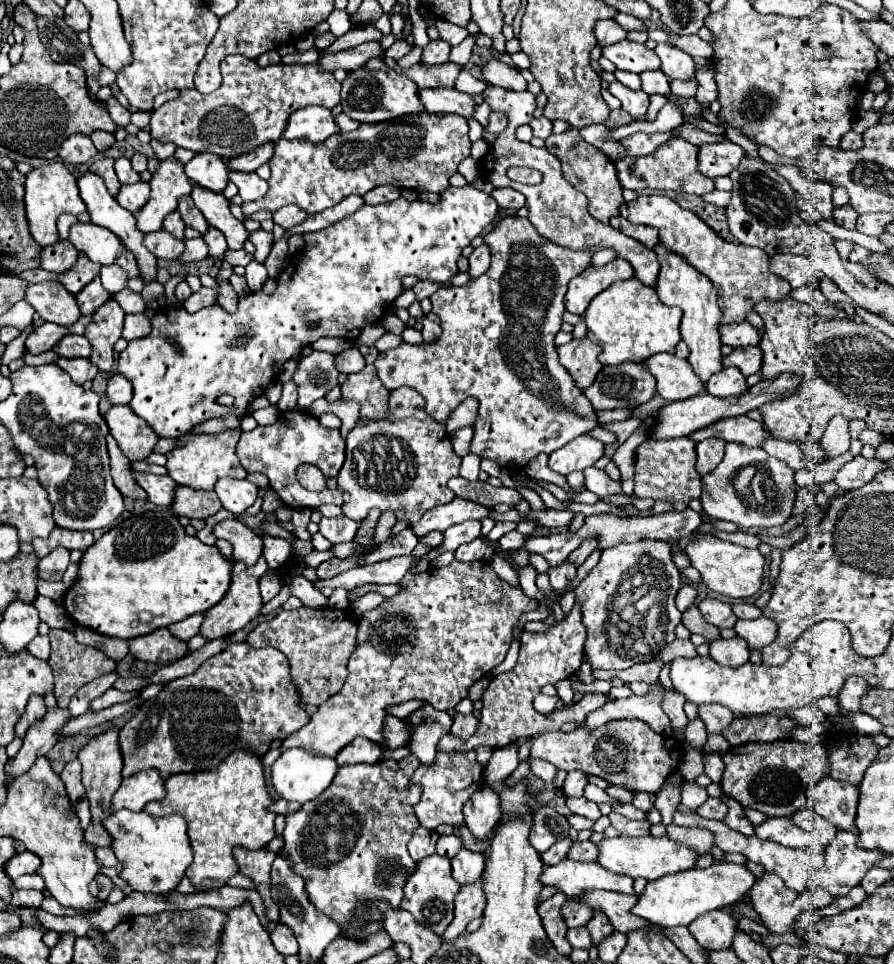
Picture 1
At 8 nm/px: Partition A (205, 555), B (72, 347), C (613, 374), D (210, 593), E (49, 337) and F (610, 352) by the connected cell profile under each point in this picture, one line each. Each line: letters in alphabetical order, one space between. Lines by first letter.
A D
B
C
E
F

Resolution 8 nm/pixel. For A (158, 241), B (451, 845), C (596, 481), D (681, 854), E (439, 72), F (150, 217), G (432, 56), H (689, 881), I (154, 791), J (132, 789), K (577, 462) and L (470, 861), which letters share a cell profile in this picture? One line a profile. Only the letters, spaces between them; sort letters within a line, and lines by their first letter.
A
B
C
D
E
F
G
H
I J
K
L

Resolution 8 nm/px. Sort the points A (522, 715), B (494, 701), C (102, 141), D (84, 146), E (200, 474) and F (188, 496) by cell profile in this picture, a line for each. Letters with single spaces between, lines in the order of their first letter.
A B
C
D
E
F

